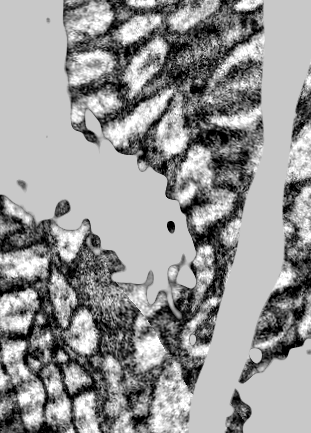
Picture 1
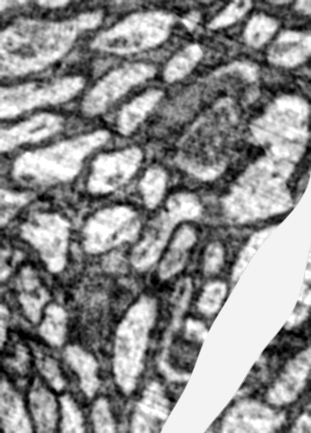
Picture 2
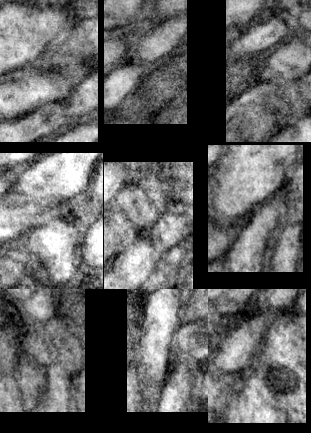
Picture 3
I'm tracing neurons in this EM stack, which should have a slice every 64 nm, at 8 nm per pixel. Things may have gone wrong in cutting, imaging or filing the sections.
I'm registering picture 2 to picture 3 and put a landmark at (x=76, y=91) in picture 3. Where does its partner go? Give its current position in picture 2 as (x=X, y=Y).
(x=74, y=102)

